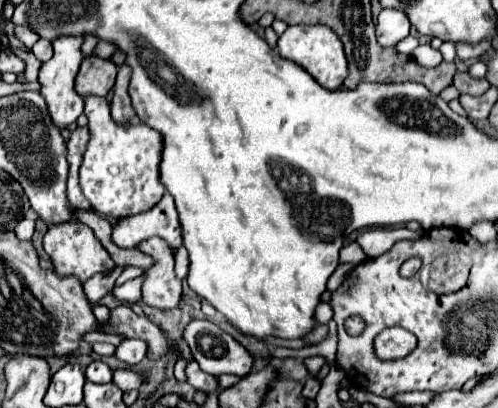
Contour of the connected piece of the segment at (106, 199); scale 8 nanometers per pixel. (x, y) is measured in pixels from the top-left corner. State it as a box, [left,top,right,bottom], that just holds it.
[80,97,164,219]

